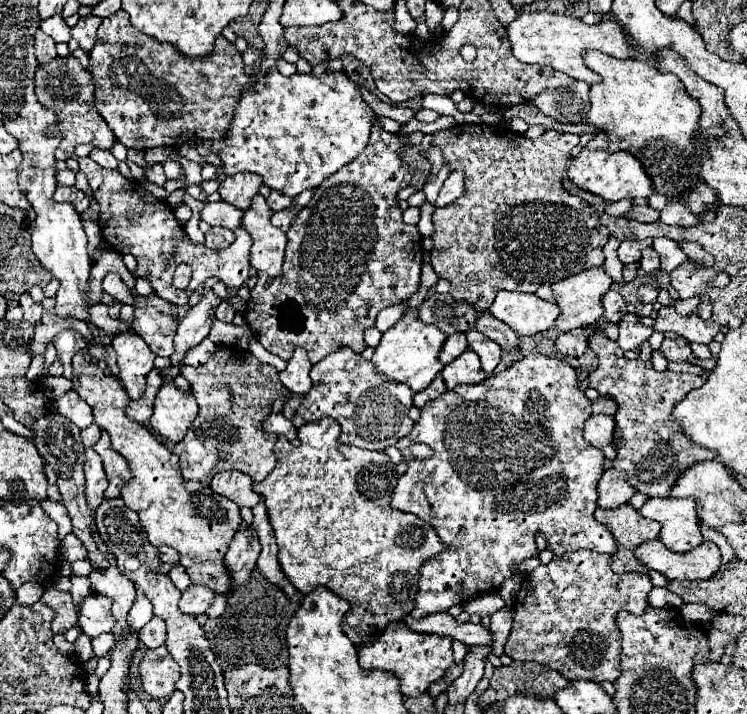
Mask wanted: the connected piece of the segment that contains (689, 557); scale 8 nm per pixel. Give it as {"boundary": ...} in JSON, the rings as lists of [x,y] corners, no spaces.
{"boundary":[[[651,539],[635,549],[635,557],[667,579],[711,579],[721,567],[721,551],[713,541],[703,541],[689,553],[673,553],[659,539]]]}

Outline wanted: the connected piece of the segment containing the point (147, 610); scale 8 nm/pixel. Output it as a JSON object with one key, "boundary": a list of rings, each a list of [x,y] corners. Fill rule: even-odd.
{"boundary":[[[137,595],[135,603],[127,615],[127,625],[133,627],[133,631],[141,631],[141,627],[153,617],[151,603],[145,599],[145,595]]]}

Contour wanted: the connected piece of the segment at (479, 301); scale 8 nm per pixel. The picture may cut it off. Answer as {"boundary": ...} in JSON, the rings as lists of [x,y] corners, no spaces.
{"boundary":[[[479,123],[479,125],[455,125],[455,127],[449,127],[445,131],[439,131],[439,133],[433,133],[433,143],[431,145],[437,145],[443,149],[443,159],[445,163],[449,163],[453,169],[463,169],[465,171],[465,195],[455,199],[453,203],[445,207],[437,207],[435,213],[433,213],[433,225],[435,225],[435,233],[433,233],[433,251],[431,251],[431,265],[433,265],[433,271],[441,277],[441,279],[447,279],[451,283],[451,289],[449,293],[453,295],[453,299],[457,301],[467,301],[469,305],[473,305],[473,309],[489,309],[493,299],[495,299],[495,293],[505,289],[505,291],[537,291],[541,285],[553,285],[577,271],[583,271],[583,269],[589,269],[589,267],[597,267],[597,265],[603,265],[605,257],[603,257],[603,247],[609,239],[609,231],[605,231],[603,225],[599,225],[599,215],[597,211],[587,203],[583,201],[581,197],[577,195],[571,195],[563,189],[563,183],[561,183],[561,173],[565,171],[565,167],[569,165],[569,153],[575,145],[579,145],[579,135],[571,135],[571,133],[561,133],[561,131],[545,131],[541,137],[537,139],[527,139],[525,135],[521,133],[515,133],[507,127],[501,127],[501,125],[485,125],[485,123]]]}

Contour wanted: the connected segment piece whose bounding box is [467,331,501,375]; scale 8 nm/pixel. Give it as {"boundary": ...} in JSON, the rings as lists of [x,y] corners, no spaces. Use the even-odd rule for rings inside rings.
{"boundary":[[[469,331],[467,333],[467,341],[469,341],[469,347],[479,355],[479,361],[481,361],[481,367],[487,375],[493,373],[493,369],[499,365],[499,357],[501,357],[501,347],[487,339],[485,335],[481,335],[479,331]]]}

